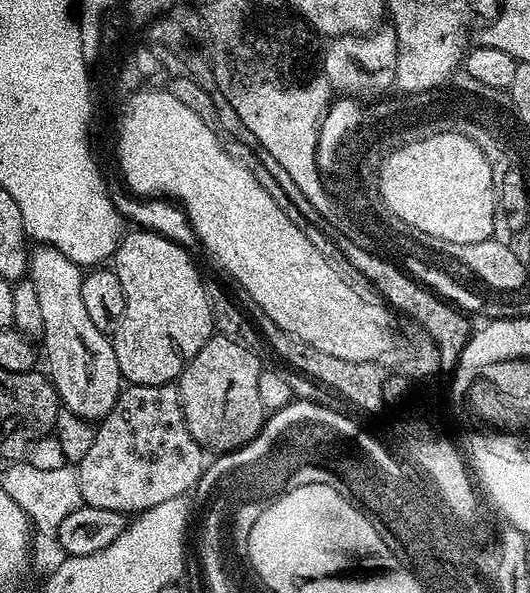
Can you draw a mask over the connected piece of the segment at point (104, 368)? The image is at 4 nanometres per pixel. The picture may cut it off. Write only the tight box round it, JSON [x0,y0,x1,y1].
[27,245,122,421]

